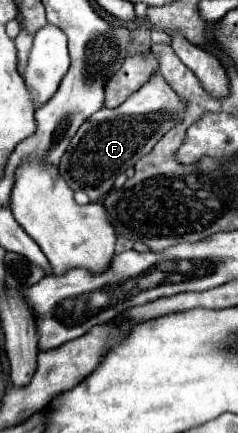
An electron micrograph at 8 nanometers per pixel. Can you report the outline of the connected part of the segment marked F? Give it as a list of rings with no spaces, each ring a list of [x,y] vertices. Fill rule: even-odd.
[[[154,74],[138,92],[118,108],[102,108],[80,126],[60,162],[60,176],[72,190],[84,190],[90,202],[100,202],[118,174],[134,166],[176,124],[182,122],[186,102],[172,90],[162,74]]]

